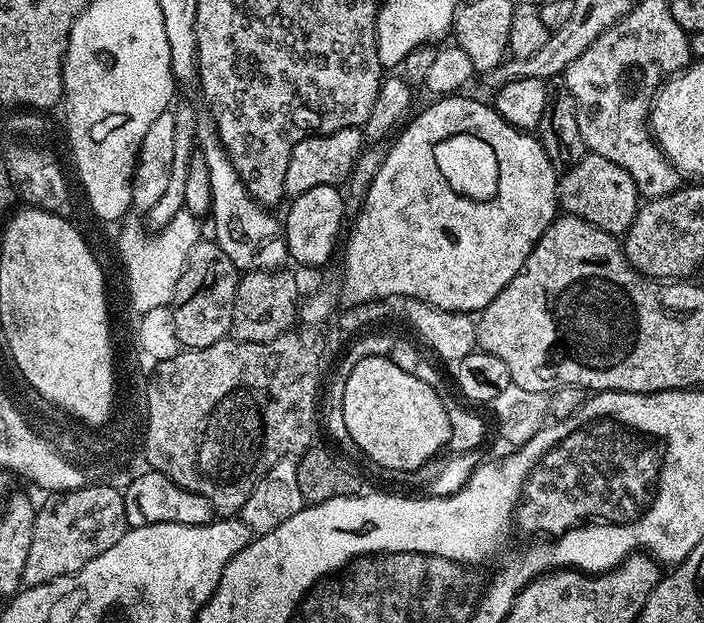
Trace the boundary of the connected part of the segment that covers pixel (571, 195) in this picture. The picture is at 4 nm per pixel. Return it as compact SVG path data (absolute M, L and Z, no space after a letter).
M586 154L565 172L568 173L565 176L563 173L556 185L559 211L582 218L598 230L609 232L612 236L623 237L634 222L636 211L642 203L634 178L630 178L630 174L622 170L622 166L610 162L610 158L602 158L595 154Z

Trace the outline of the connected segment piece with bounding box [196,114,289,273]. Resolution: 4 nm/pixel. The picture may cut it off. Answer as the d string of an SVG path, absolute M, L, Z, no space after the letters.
M207 114L197 115L196 118L196 148L199 155L206 158L206 170L210 170L210 221L212 220L212 228L216 231L216 245L226 250L226 258L230 258L230 262L234 262L234 266L241 273L274 272L283 269L284 260L287 261L289 255L281 221L275 220L268 213L271 211L248 193L246 186L238 178L238 172L228 161L228 155L221 148L214 122Z

